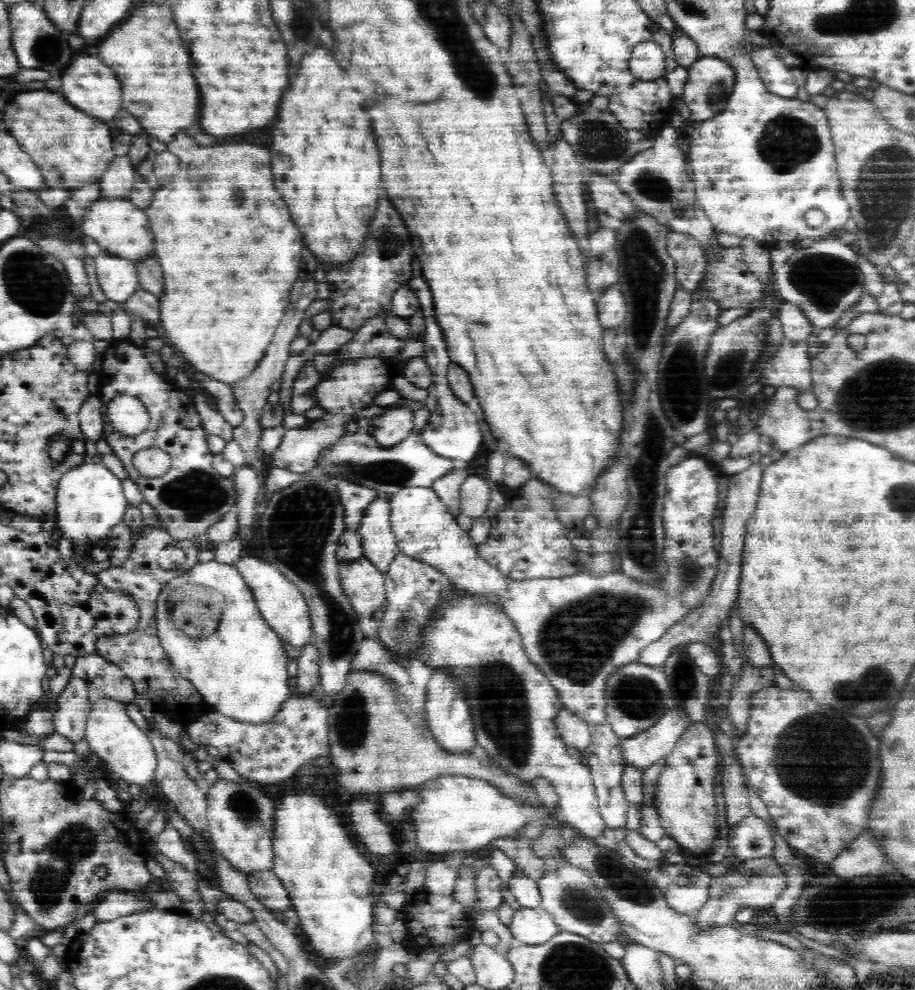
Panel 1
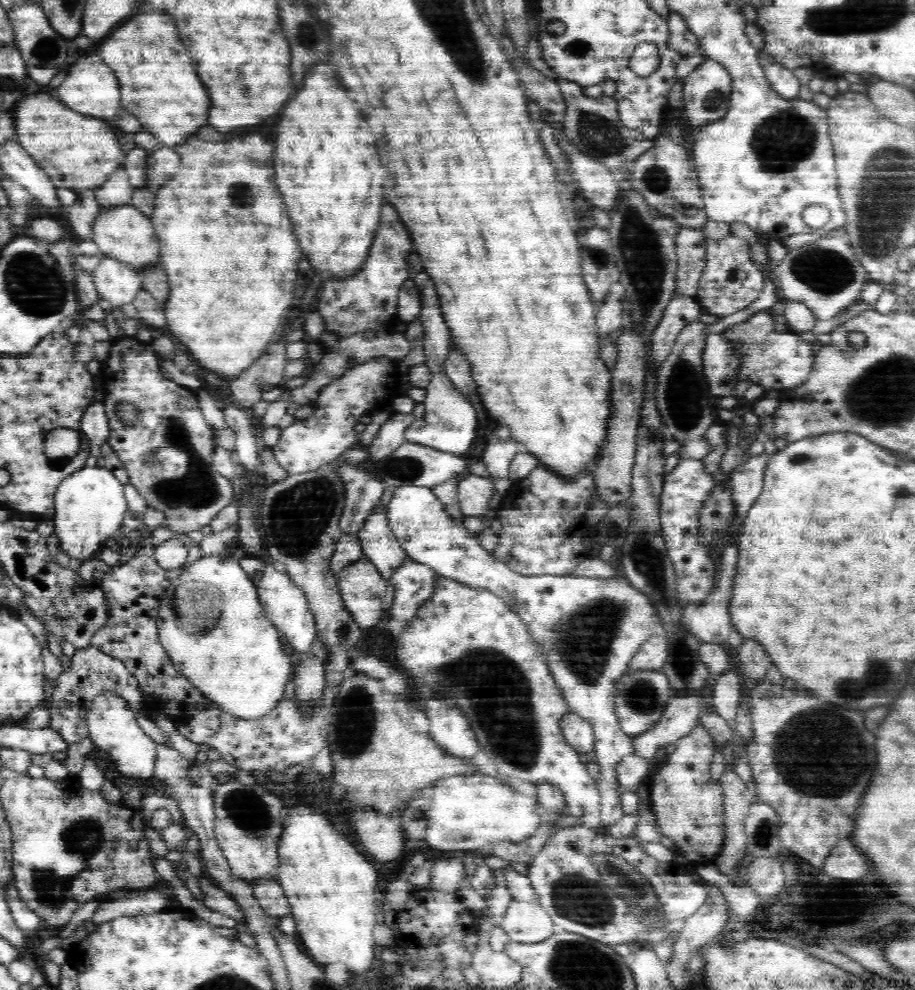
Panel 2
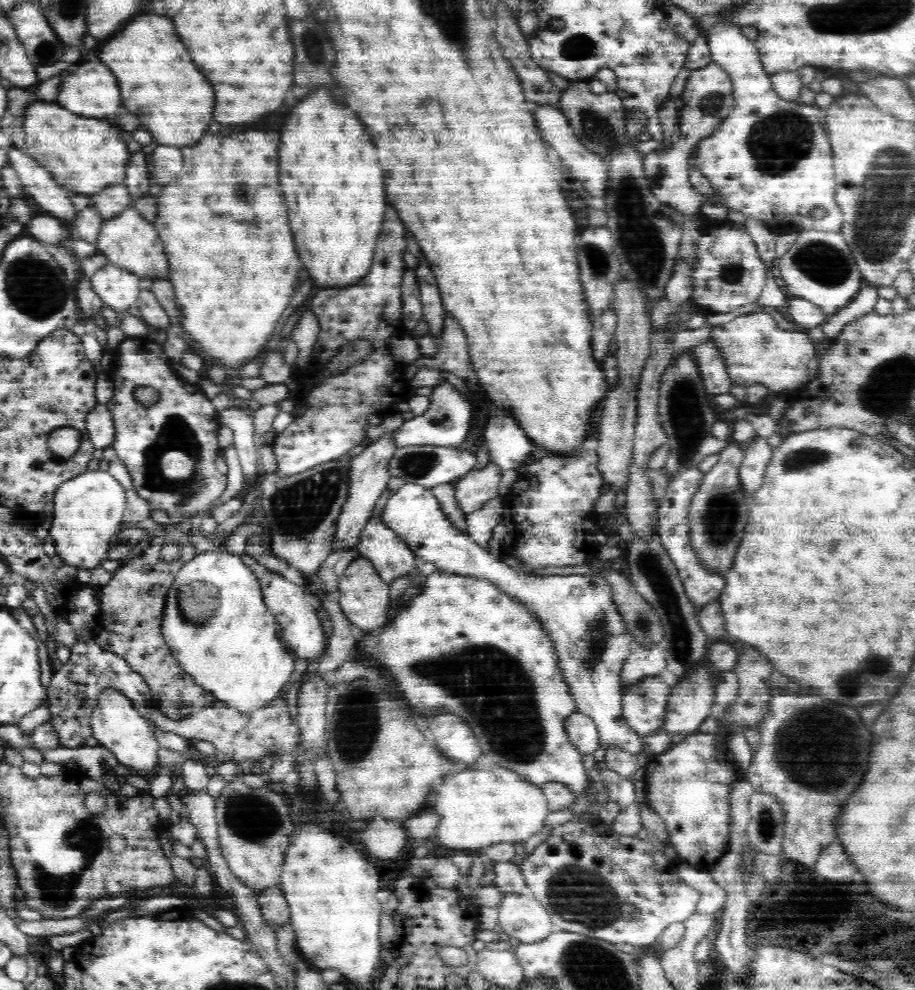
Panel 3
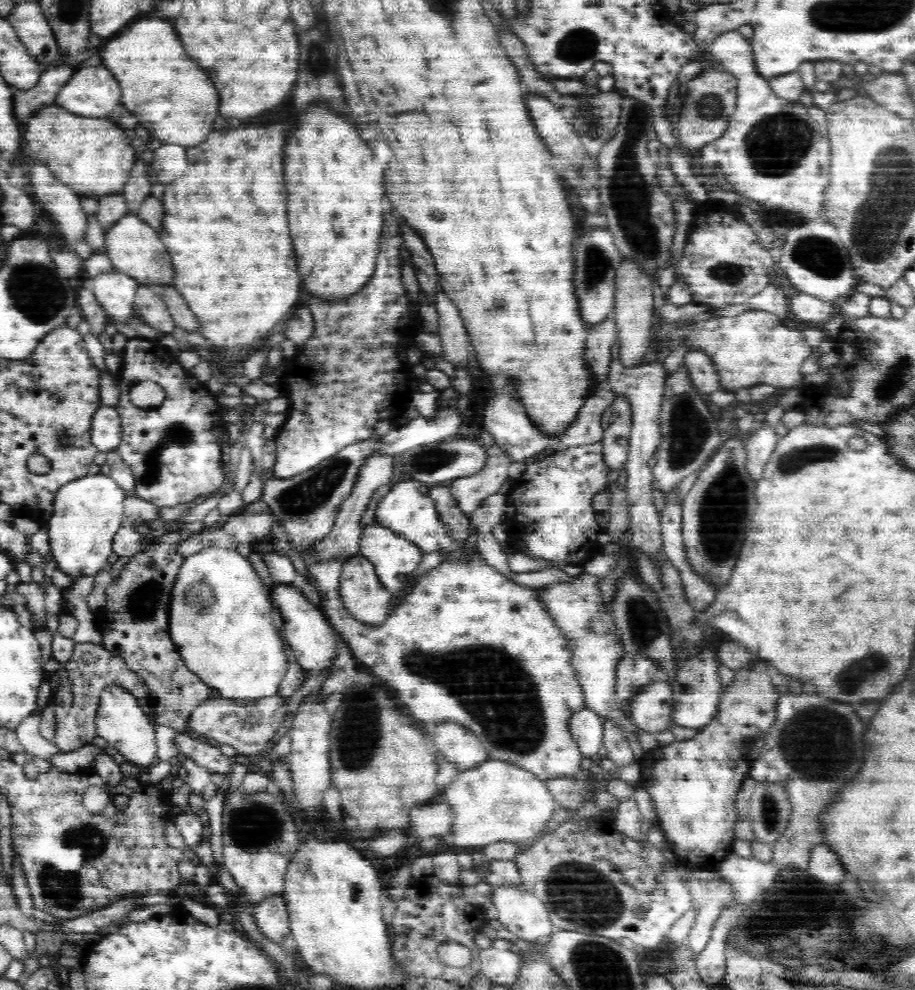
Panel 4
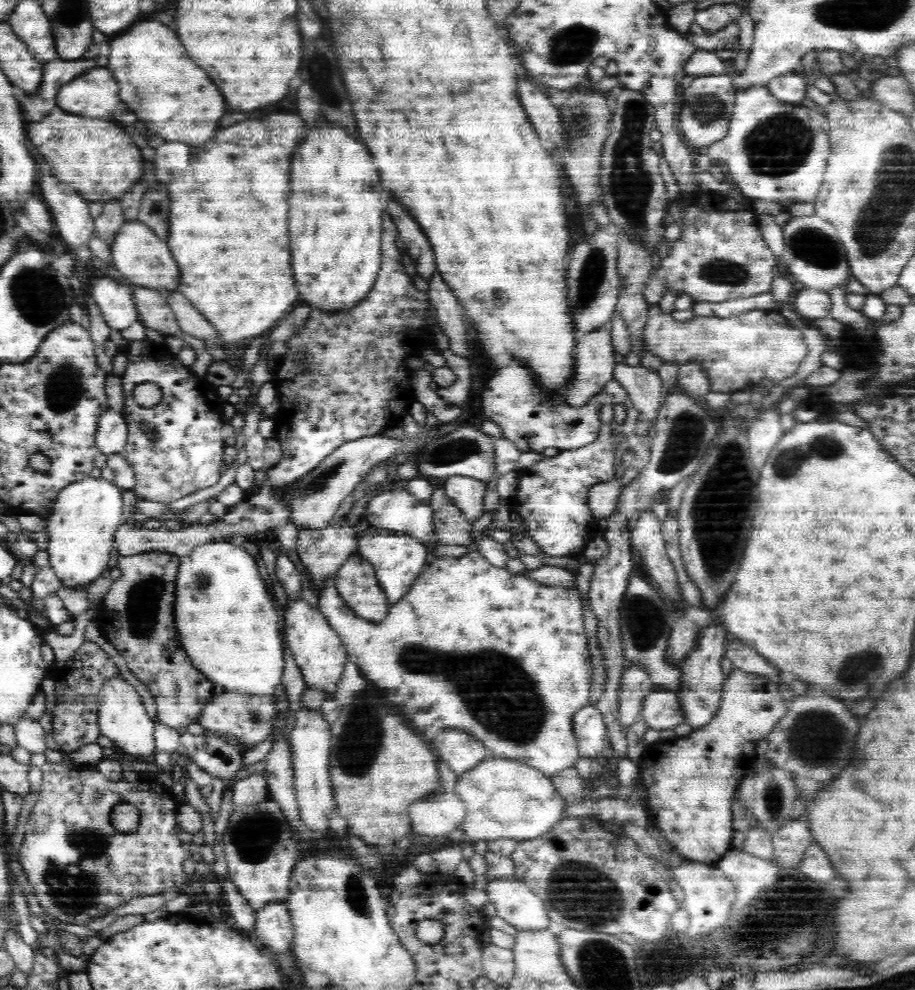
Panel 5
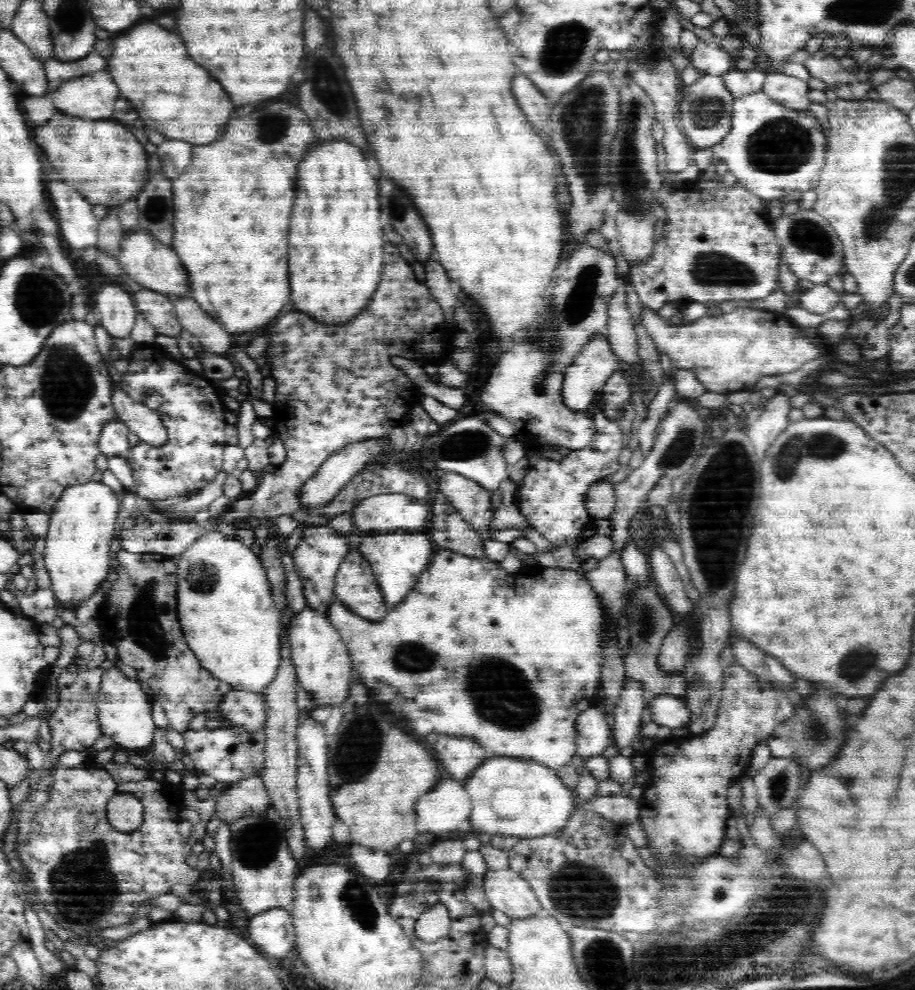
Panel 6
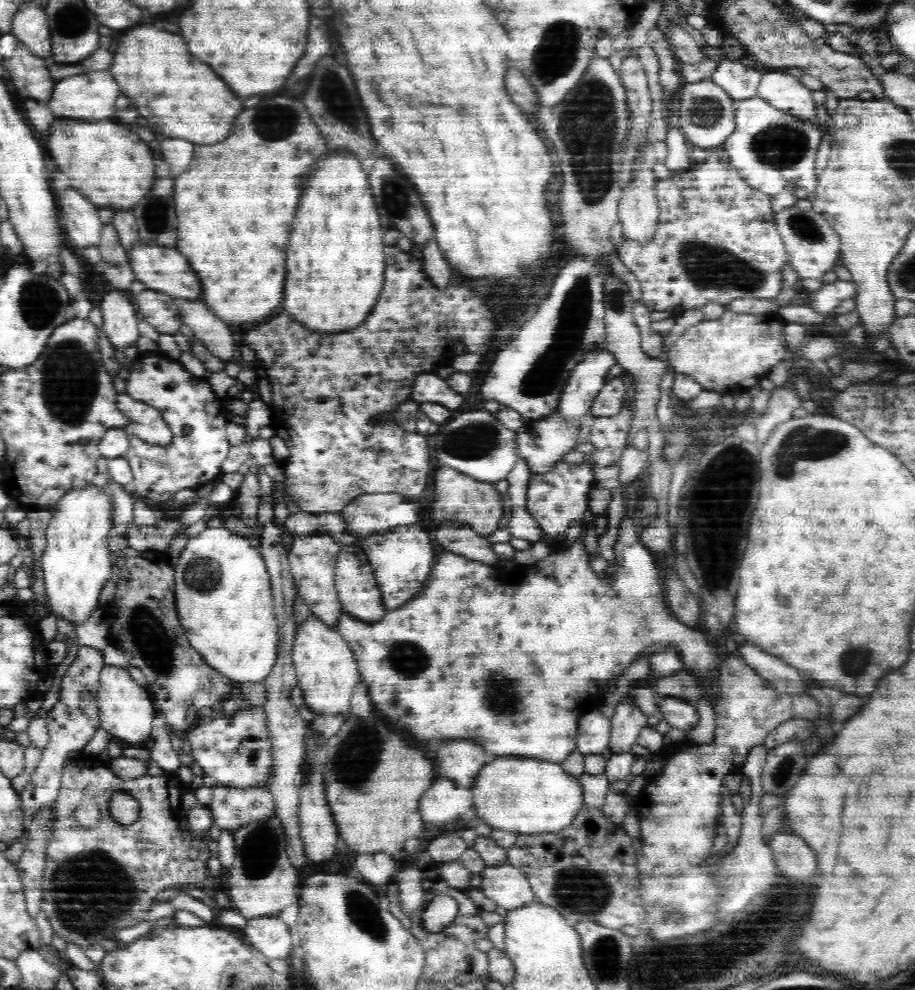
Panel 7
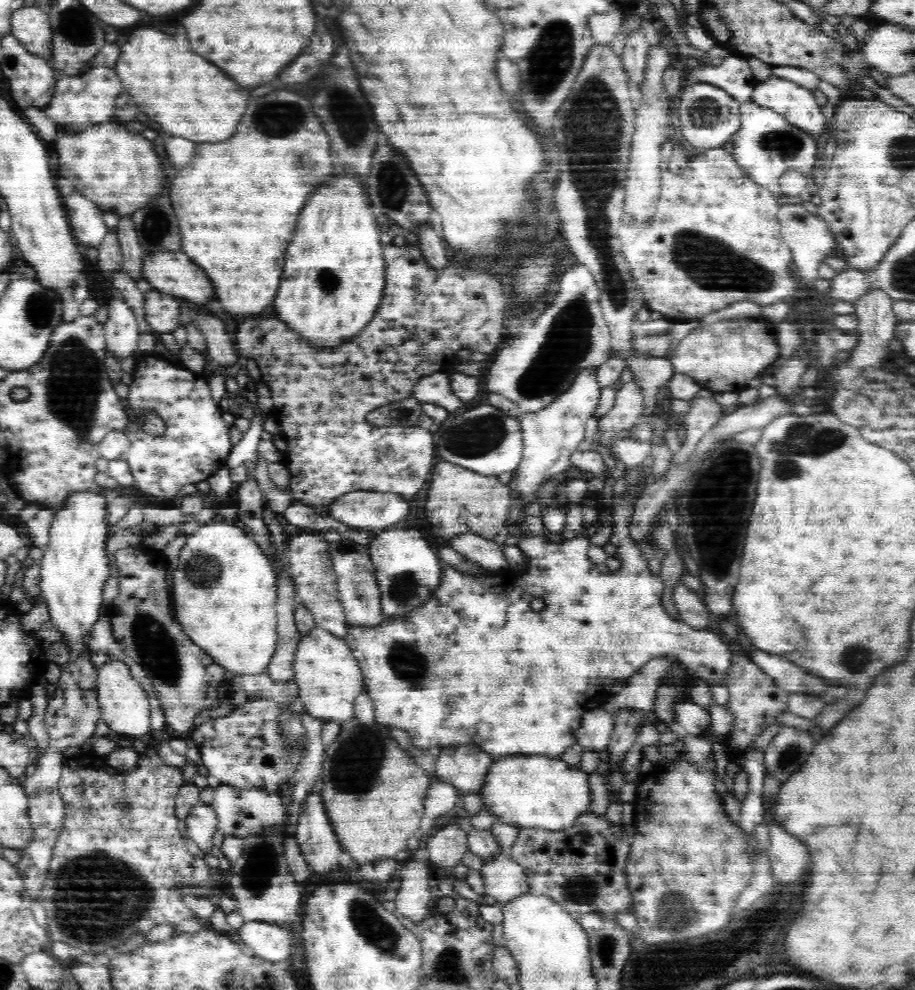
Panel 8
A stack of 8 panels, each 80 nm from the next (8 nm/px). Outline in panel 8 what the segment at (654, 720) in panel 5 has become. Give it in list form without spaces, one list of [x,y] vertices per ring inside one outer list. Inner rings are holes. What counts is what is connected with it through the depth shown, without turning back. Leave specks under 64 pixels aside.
[[[688,702],[676,705],[676,724],[669,728],[683,738],[688,735],[703,736],[710,726],[708,709]]]

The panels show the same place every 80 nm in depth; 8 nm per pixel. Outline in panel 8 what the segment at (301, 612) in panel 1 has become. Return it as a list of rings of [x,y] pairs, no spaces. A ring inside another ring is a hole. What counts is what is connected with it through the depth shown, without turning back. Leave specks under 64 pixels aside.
[[[316,628],[308,636],[301,636],[293,660],[293,678],[299,700],[305,712],[316,718],[346,722],[354,716],[354,698],[365,688],[363,674],[356,657],[344,639]]]

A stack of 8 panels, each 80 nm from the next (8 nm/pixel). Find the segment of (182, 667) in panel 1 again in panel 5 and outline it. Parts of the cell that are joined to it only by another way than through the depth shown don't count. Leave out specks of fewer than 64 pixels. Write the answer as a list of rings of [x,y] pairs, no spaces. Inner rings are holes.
[[[208,542],[197,545],[188,556],[180,556],[179,572],[176,580],[175,624],[180,636],[180,643],[187,652],[188,658],[208,680],[225,688],[225,692],[239,692],[240,694],[252,694],[259,696],[272,696],[276,686],[281,684],[282,671],[284,670],[284,646],[280,638],[282,628],[278,628],[278,614],[274,610],[274,604],[270,602],[270,596],[266,592],[266,584],[262,582],[256,560],[242,546],[232,546],[228,542]]]

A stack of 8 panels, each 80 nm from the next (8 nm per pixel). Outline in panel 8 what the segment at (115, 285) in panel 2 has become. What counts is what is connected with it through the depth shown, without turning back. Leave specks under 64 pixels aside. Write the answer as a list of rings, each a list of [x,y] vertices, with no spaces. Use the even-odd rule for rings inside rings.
[[[122,296],[112,299],[107,307],[107,320],[103,324],[107,350],[118,360],[132,356],[137,350],[140,329],[135,314]]]

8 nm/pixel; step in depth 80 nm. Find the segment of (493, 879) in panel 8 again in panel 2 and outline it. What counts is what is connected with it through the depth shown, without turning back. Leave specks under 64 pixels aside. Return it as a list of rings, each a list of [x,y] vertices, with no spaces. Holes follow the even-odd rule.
[[[512,899],[499,922],[505,936],[517,943],[534,944],[555,933],[555,924],[550,915],[534,902]]]

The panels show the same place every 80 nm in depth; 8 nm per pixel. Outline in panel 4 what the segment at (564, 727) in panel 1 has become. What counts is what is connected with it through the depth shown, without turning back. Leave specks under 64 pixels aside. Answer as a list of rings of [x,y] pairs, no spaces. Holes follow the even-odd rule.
[[[584,707],[569,718],[569,731],[578,745],[582,757],[597,759],[597,753],[603,745],[603,721],[595,709]]]

